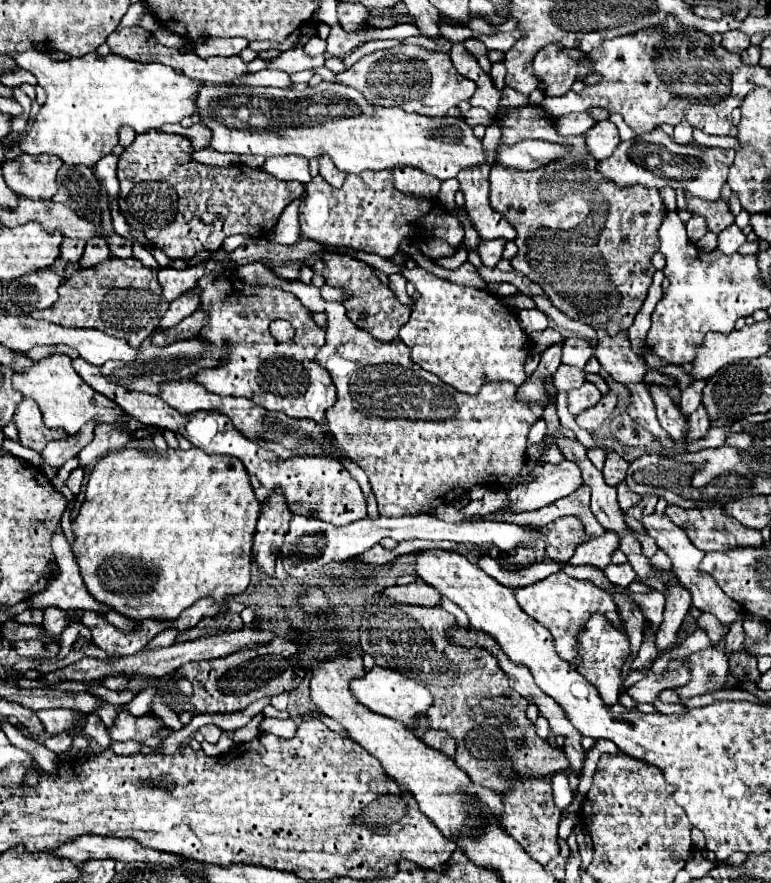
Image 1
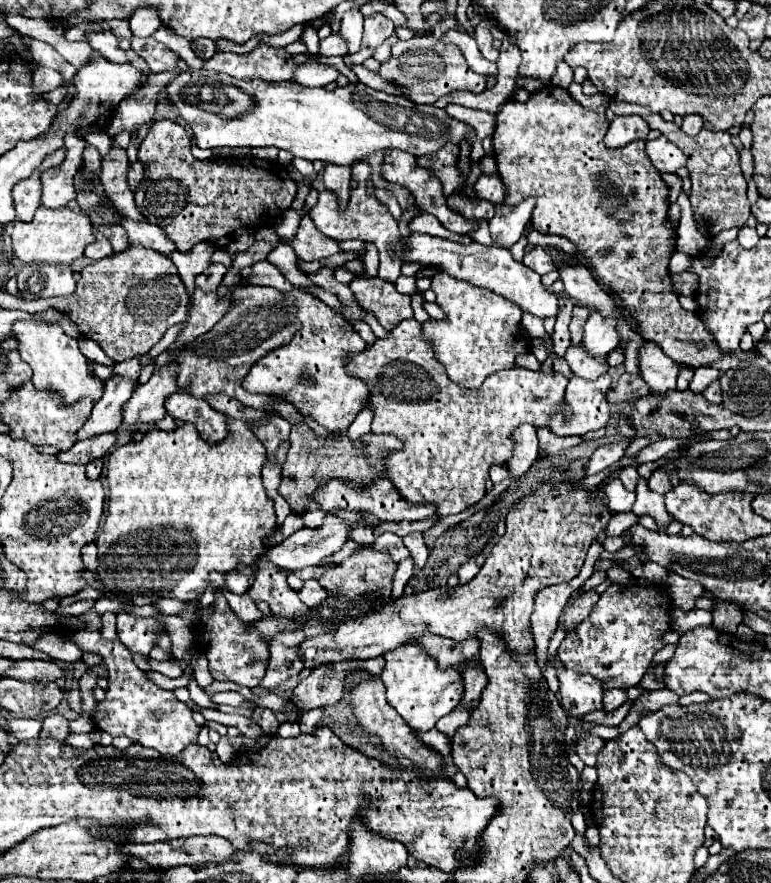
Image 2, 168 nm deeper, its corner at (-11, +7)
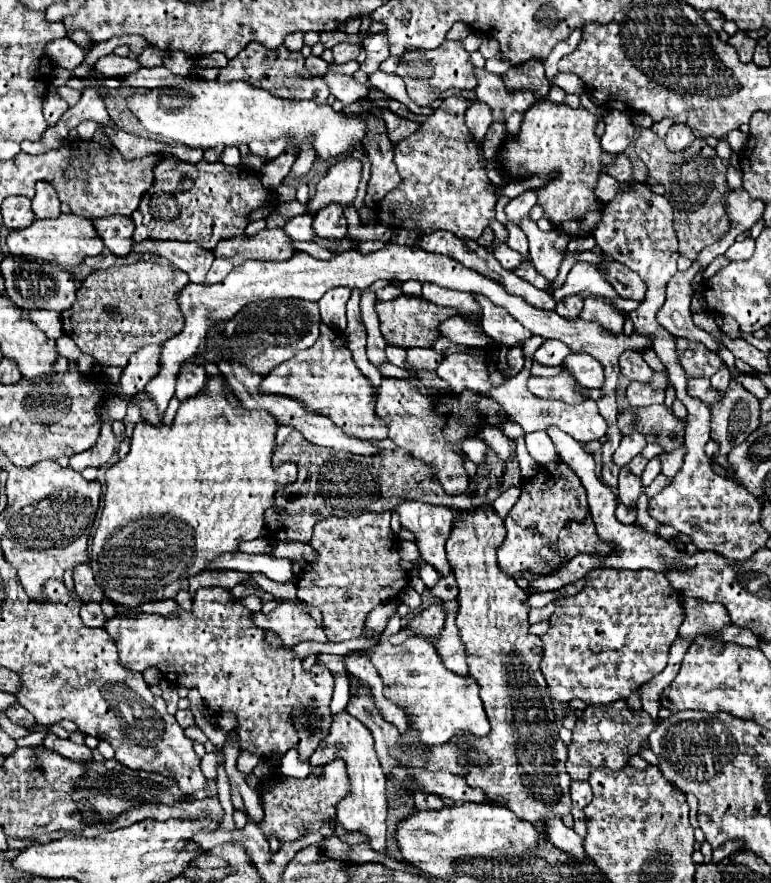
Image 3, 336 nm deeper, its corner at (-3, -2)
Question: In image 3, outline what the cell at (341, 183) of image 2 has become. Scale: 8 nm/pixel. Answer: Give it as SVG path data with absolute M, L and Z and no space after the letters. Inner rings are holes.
M329 204L323 206L313 220L313 228L319 238L329 238L335 242L341 242L347 234L347 220L343 214L341 204Z

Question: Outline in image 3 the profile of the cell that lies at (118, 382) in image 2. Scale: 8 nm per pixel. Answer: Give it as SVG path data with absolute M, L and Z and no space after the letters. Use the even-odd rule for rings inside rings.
M159 346L141 348L141 352L135 352L129 358L129 364L123 368L123 374L117 382L123 394L121 400L127 402L135 392L145 388L149 376L157 374L157 352L159 352Z

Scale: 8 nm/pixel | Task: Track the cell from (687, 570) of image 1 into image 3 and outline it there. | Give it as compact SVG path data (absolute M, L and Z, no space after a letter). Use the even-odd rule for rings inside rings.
M621 468L621 474L619 474L619 486L617 486L617 496L619 500L635 510L637 508L637 500L639 496L643 494L643 484L641 484L641 478L631 474L627 468Z

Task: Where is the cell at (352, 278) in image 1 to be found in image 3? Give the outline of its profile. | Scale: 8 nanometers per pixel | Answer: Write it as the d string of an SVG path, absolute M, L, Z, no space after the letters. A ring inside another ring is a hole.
M283 228L277 230L261 230L253 238L237 236L223 240L217 244L213 254L217 258L231 260L233 266L243 264L245 260L287 260L297 250L293 248L293 240L285 234Z

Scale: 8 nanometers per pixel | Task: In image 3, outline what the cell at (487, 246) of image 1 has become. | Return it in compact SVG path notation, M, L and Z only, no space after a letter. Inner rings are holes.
M523 192L521 196L517 196L515 200L511 200L507 206L505 206L505 214L507 214L507 220L511 224L519 224L527 214L529 210L537 204L537 194L535 192Z

